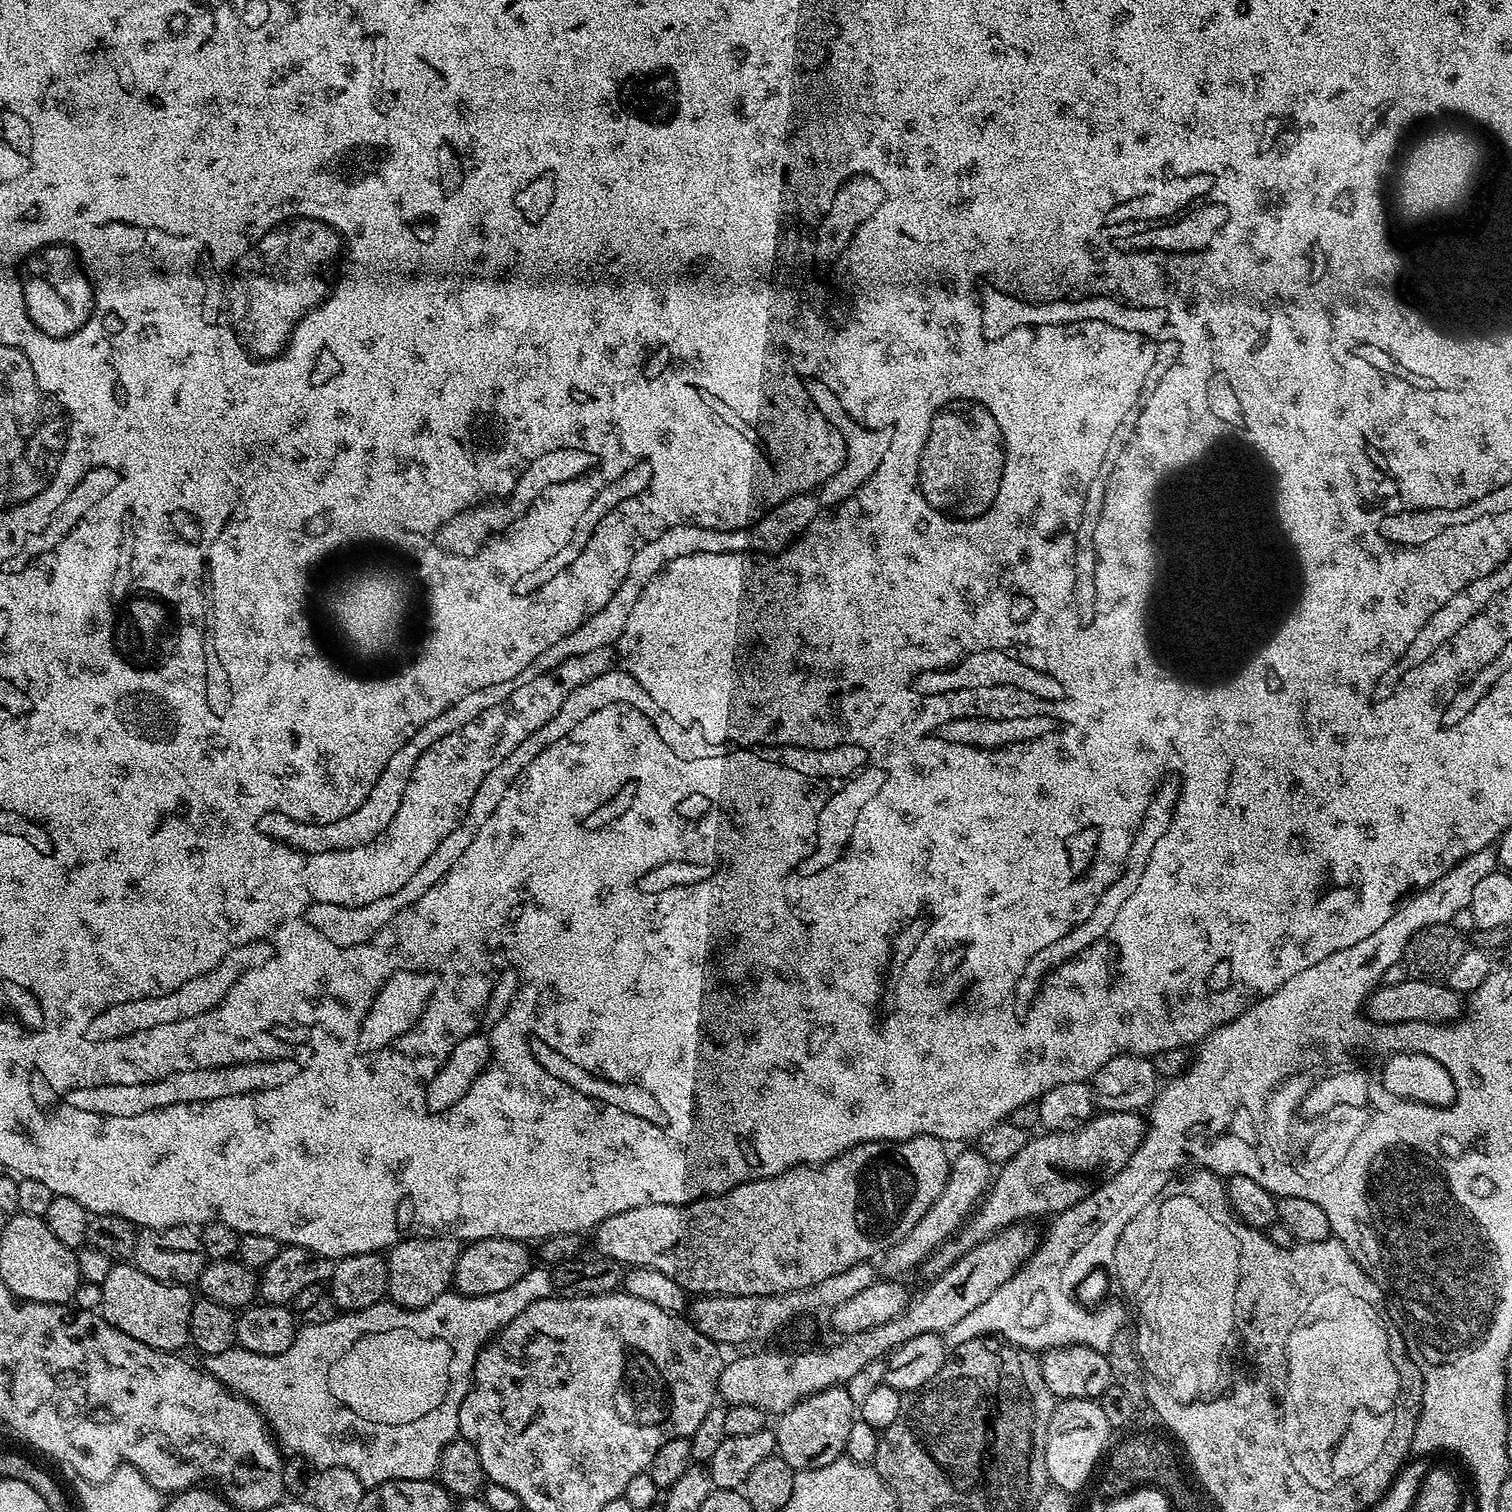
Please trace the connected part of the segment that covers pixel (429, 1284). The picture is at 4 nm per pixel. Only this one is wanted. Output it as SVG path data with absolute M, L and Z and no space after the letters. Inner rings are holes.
M416 1236L413 1240L401 1240L387 1249L388 1262L388 1294L387 1299L399 1308L421 1308L437 1300L439 1296L452 1288L454 1266L458 1266L461 1241L454 1236Z

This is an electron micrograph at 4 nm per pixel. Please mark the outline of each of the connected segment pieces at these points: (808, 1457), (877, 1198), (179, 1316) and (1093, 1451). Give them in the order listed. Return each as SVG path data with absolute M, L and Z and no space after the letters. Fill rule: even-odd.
M837 1386L802 1398L793 1408L779 1413L776 1434L776 1452L796 1472L818 1470L845 1455L846 1438L850 1426L857 1419L858 1405L850 1398L847 1387Z
M915 1136L909 1140L871 1140L865 1144L855 1144L853 1148L846 1149L842 1154L838 1154L833 1160L828 1160L825 1164L799 1164L797 1168L787 1168L782 1174L777 1176L767 1176L761 1180L748 1180L744 1184L734 1186L728 1192L722 1192L718 1196L703 1196L701 1200L691 1200L689 1204L647 1204L646 1206L634 1206L634 1210L626 1210L622 1214L614 1214L610 1218L606 1218L602 1223L597 1224L594 1229L596 1235L596 1252L601 1256L608 1257L609 1260L617 1260L621 1266L631 1266L634 1268L653 1268L654 1270L662 1270L662 1274L667 1276L675 1276L682 1278L682 1283L689 1293L703 1294L706 1296L772 1296L776 1292L793 1292L795 1288L809 1288L815 1284L820 1284L824 1278L830 1278L832 1274L842 1274L844 1270L850 1270L855 1264L865 1263L868 1256L879 1257L881 1253L892 1247L893 1244L906 1238L906 1234L910 1234L910 1230L914 1230L914 1226L918 1226L918 1222L922 1218L922 1214L926 1214L934 1206L934 1202L938 1202L938 1194L942 1194L942 1190L948 1181L948 1170L950 1167L950 1152L946 1149L945 1141L934 1138L933 1136Z
M116 1262L100 1289L102 1302L99 1311L105 1322L122 1330L122 1334L130 1334L130 1338L138 1338L138 1342L146 1342L146 1346L163 1352L176 1352L183 1344L189 1343L188 1323L194 1296L188 1293L191 1291L185 1285L163 1284L150 1278L150 1274L137 1268L135 1263Z
M1099 1399L1059 1401L1056 1409L1052 1411L1048 1432L1044 1435L1046 1438L1044 1453L1049 1481L1057 1488L1073 1494L1079 1493L1079 1488L1091 1478L1092 1471L1094 1471L1093 1476L1097 1471L1109 1447L1108 1435L1110 1429Z

